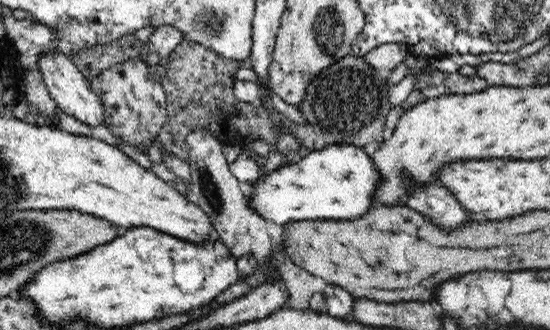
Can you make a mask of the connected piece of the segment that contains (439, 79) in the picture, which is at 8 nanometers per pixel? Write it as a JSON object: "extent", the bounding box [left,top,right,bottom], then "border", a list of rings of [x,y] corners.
{"extent":[414,71,489,98],"border":[[[455,71],[453,73],[434,73],[431,77],[424,77],[414,88],[418,86],[421,86],[425,98],[438,98],[451,94],[482,92],[489,87],[489,84],[478,74],[468,77]]]}

